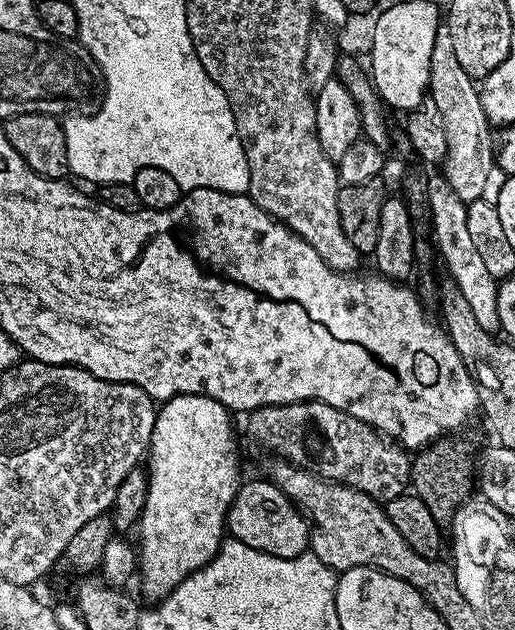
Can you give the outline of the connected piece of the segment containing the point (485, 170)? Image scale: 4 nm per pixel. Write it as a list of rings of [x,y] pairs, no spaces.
[[[444,27],[437,30],[435,47],[431,47],[427,93],[435,107],[439,107],[443,132],[447,135],[447,151],[443,162],[445,182],[466,203],[482,200],[487,175],[495,171],[495,133],[488,115],[483,111],[478,82],[469,77],[467,71],[463,71],[455,56],[451,35]]]

